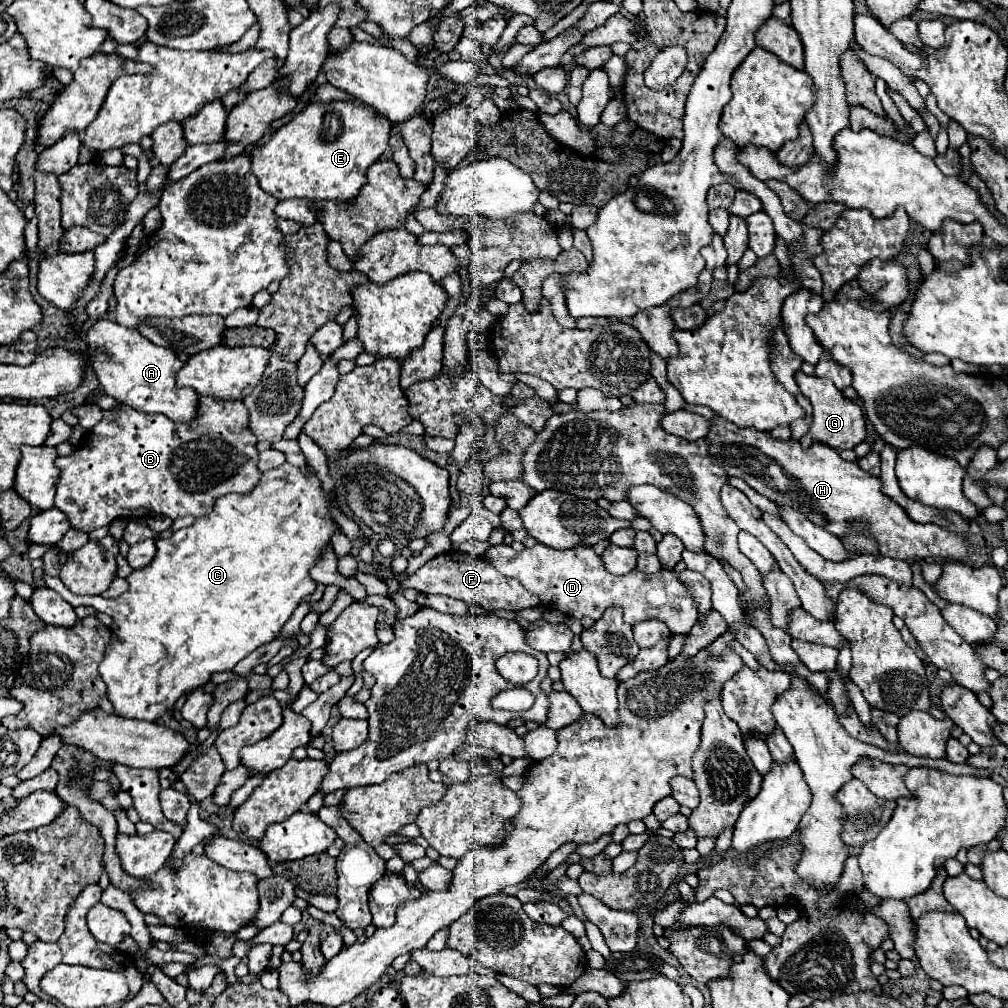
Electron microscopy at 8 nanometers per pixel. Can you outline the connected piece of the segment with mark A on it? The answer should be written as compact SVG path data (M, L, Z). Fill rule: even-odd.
M101 318L91 330L87 330L85 340L93 348L103 348L105 352L91 360L91 368L97 374L101 388L121 404L127 404L141 412L159 412L175 422L193 422L199 416L199 394L191 388L177 388L175 378L183 368L183 362L173 350L153 344L143 338L137 330L127 330L113 320Z

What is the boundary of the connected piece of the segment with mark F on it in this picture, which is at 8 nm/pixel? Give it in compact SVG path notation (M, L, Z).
M449 550L441 556L431 558L425 566L421 566L415 574L409 578L403 578L397 574L397 580L405 588L415 588L421 594L445 594L451 598L459 598L467 602L469 606L479 606L485 610L525 610L525 608L535 608L539 606L539 598L531 594L527 588L523 588L515 578L503 576L487 558L475 556L471 552L459 552L459 550Z

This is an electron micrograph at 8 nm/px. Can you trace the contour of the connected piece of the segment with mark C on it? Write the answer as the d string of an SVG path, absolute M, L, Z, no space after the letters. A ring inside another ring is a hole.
M285 462L273 470L267 470L259 482L259 486L255 486L251 492L247 494L227 494L223 498L219 498L219 502L215 502L215 510L199 520L195 520L193 526L189 528L183 528L179 532L173 532L171 538L157 538L157 558L145 566L143 570L133 570L127 578L129 582L129 592L115 598L115 600L107 600L103 596L77 596L73 594L63 582L61 578L53 578L49 574L43 576L45 584L49 588L53 588L55 592L59 592L71 606L93 606L95 610L99 612L105 612L109 614L115 624L113 624L113 638L111 638L111 644L107 646L107 652L105 652L105 658L99 666L99 674L103 678L103 682L107 684L107 698L113 702L113 708L119 716L127 716L127 718L139 718L139 720L147 720L147 722L153 722L157 720L159 716L163 716L165 712L169 712L177 698L183 694L183 692L189 692L189 690L195 690L195 688L201 688L205 682L209 682L209 676L213 672L227 672L231 670L237 662L241 662L247 654L251 654L255 648L259 648L261 644L265 642L271 642L271 638L275 638L279 632L281 632L281 626L291 618L293 610L303 602L303 598L311 596L317 588L317 582L311 578L309 570L323 558L323 554L327 552L327 548L331 546L331 536L335 532L339 532L339 524L335 522L333 518L333 498L331 494L327 494L321 486L321 480L317 478L315 470L307 464L307 472L301 472L297 466Z

